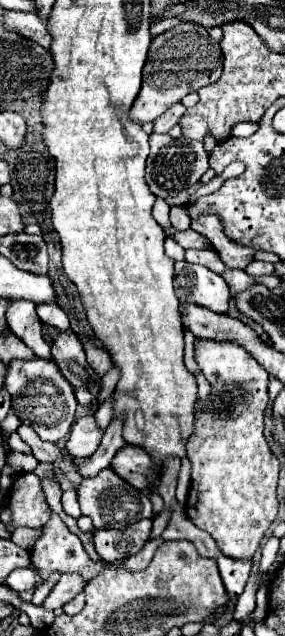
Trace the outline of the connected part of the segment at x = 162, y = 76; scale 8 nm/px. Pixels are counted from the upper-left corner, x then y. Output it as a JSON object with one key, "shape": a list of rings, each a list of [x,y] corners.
{"shape":[[[178,24],[176,28],[156,36],[150,44],[148,58],[142,72],[142,90],[130,110],[134,122],[152,122],[186,94],[212,84],[222,74],[222,48],[210,38],[208,30],[198,24]]]}

